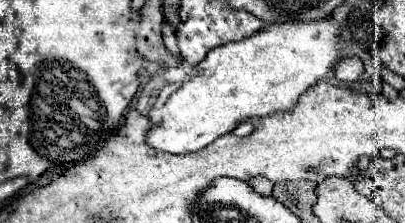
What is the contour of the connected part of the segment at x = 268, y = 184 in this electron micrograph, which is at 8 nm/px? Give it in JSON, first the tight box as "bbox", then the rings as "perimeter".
{"bbox":[249,176,273,197],"perimeter":[[[258,176],[250,180],[249,184],[257,193],[267,197],[272,196],[273,183],[267,178]]]}

